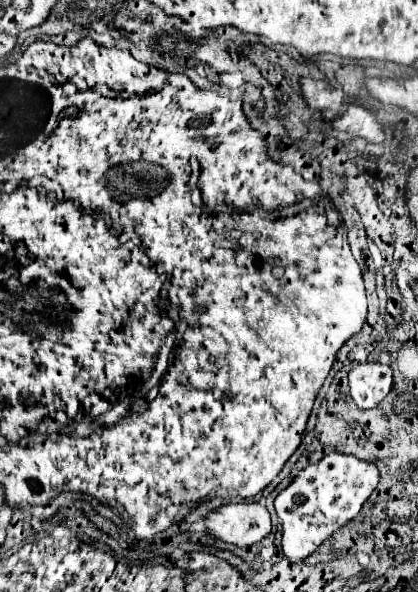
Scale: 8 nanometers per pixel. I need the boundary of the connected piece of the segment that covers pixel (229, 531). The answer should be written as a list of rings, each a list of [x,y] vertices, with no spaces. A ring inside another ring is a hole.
[[[228,503],[206,515],[206,529],[222,541],[250,547],[262,541],[270,529],[270,513],[262,503]]]

